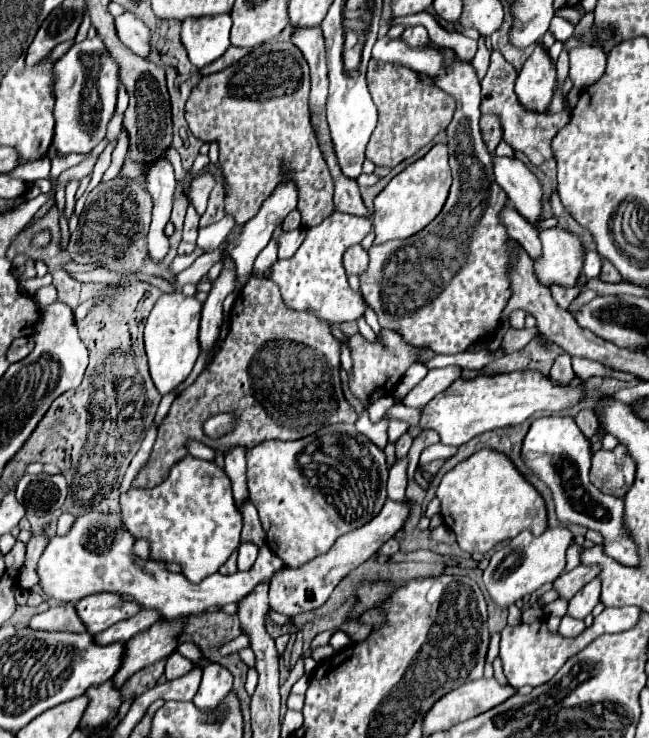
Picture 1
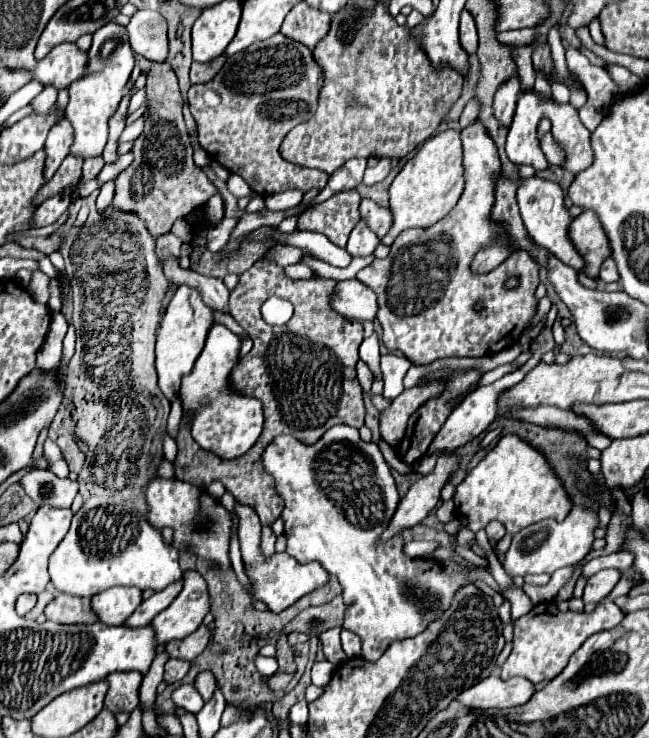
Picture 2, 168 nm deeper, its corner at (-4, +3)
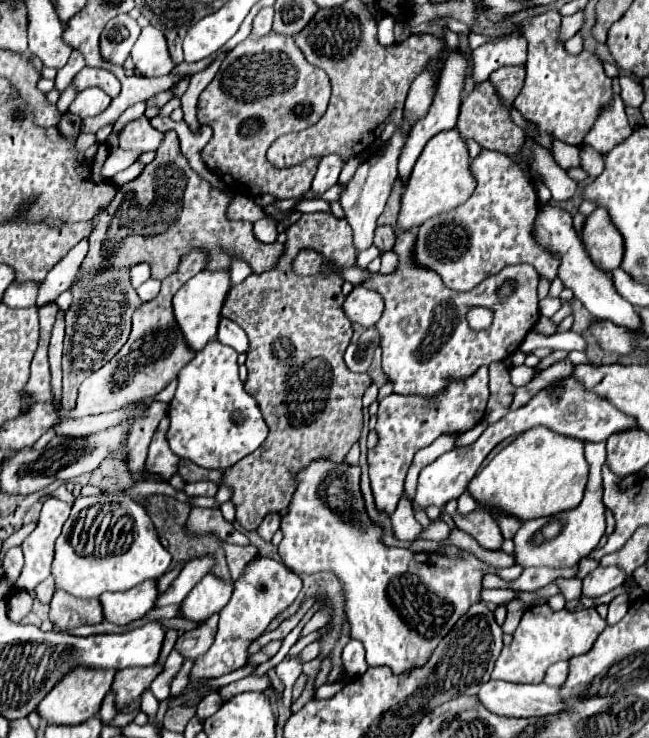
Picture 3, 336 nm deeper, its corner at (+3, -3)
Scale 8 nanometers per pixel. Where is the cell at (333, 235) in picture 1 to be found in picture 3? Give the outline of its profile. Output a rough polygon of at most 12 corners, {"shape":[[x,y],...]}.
{"shape":[[353,287],[343,311],[351,323],[373,327],[383,313],[375,291]]}

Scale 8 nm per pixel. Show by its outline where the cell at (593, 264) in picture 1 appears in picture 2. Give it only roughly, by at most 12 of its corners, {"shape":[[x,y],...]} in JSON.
{"shape":[[606,259],[600,279],[610,283],[618,281],[614,259]]}

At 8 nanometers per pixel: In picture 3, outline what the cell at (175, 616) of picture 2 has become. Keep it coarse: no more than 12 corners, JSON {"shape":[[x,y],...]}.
{"shape":[[205,575],[179,607],[181,619],[219,613],[233,583]]}

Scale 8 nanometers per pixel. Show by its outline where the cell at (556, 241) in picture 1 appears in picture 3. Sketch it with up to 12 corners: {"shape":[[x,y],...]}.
{"shape":[[605,209],[585,217],[581,241],[601,271],[617,269],[623,239]]}

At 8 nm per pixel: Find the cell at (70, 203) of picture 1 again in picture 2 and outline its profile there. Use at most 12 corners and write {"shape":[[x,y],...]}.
{"shape":[[126,27],[94,33],[88,75],[70,85],[70,151],[102,155],[134,67]]}

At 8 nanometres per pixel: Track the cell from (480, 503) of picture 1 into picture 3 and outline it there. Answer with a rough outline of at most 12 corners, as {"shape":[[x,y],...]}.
{"shape":[[533,427],[469,481],[485,511],[575,509],[583,441]]}

